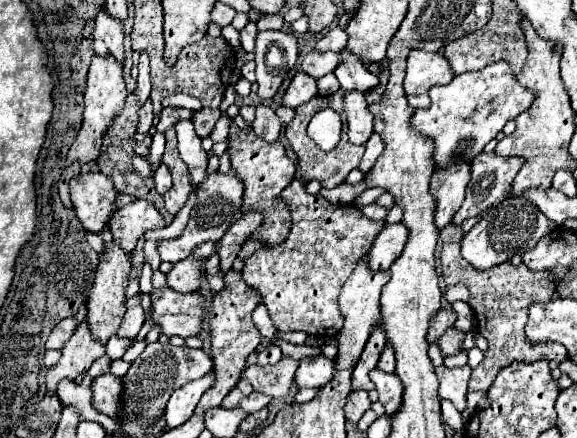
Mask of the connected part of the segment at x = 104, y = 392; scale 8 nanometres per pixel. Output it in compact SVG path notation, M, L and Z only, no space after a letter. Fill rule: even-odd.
M101 375L95 377L91 383L91 405L109 417L117 417L117 405L121 399L121 379L115 375Z

